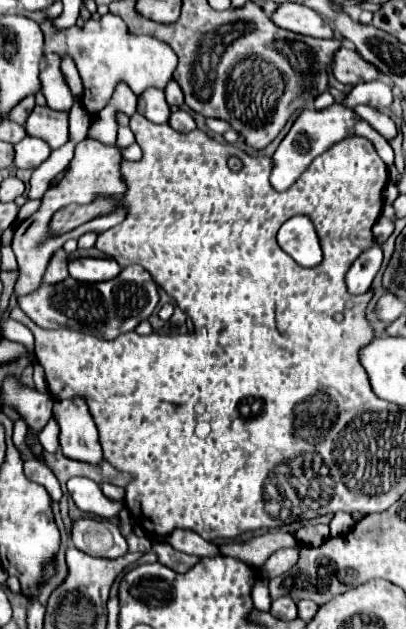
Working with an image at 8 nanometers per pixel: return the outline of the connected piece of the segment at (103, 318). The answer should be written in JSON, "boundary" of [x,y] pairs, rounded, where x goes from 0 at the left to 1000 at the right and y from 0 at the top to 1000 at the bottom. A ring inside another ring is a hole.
{"boundary":[[[313,421],[283,444],[249,450],[200,450],[180,440],[135,453],[101,450],[81,466],[42,469],[42,482],[96,520],[145,517],[145,510],[160,510],[160,520],[200,523],[209,529],[254,529],[254,539],[283,539],[298,529],[328,526],[352,507],[372,504],[392,482],[392,466],[367,431],[347,421]]]}

